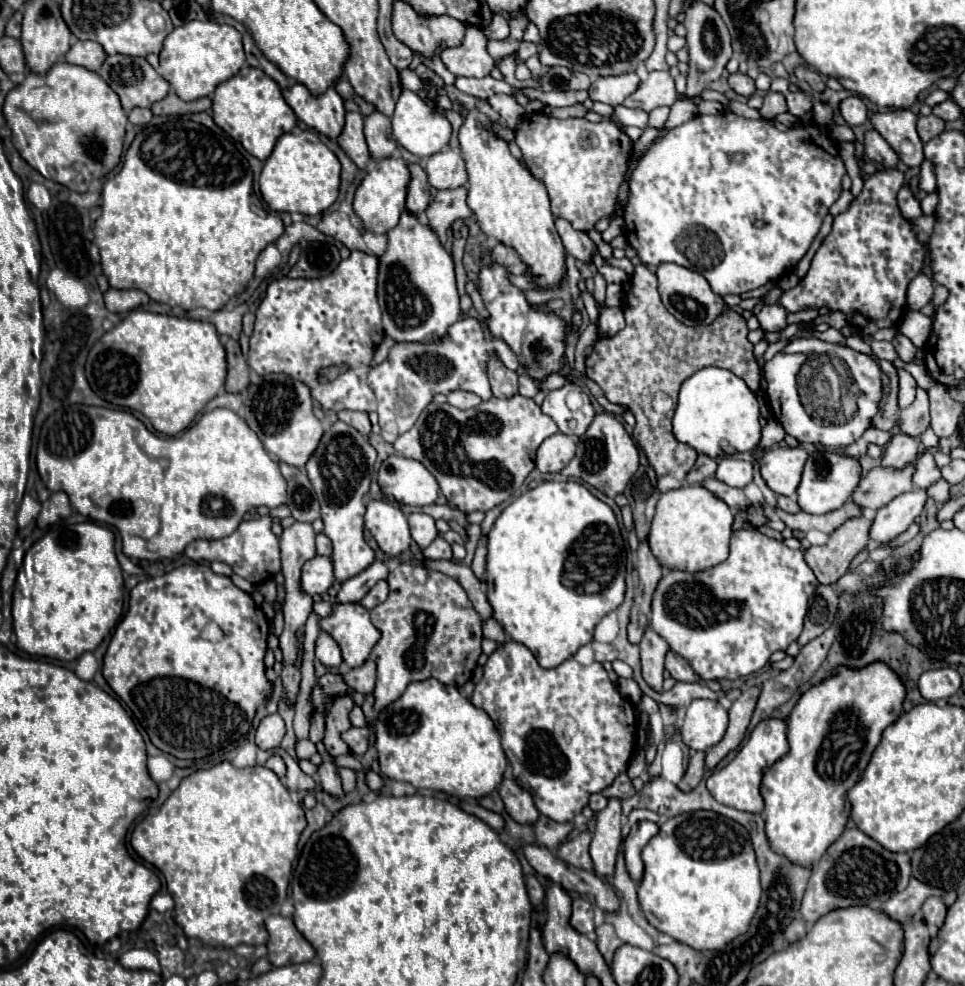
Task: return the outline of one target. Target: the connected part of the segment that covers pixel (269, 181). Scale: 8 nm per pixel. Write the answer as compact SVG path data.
M314 130L282 134L272 154L264 162L260 174L262 198L276 212L300 212L306 216L318 216L334 204L338 198L338 186L340 162Z

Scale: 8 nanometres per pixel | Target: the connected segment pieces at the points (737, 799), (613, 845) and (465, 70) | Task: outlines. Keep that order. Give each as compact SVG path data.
M766 718L766 720L758 722L756 728L752 730L748 742L738 750L734 760L726 768L722 768L720 774L712 774L708 778L706 786L708 786L710 794L726 806L746 810L746 812L762 812L764 810L764 800L760 796L762 774L770 762L776 762L780 756L784 756L788 752L786 732L788 732L788 726L780 718Z
M610 798L608 806L602 812L598 812L598 816L596 816L596 832L594 832L594 838L590 844L590 858L594 864L594 872L598 876L614 874L616 854L618 854L620 842L622 842L620 820L622 820L620 800Z
M468 26L462 46L442 50L444 66L456 76L464 78L484 78L494 68L494 60L486 52L488 38L476 28Z

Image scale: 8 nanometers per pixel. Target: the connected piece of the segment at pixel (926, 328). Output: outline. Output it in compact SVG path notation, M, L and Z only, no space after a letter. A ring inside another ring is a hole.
M906 310L902 320L898 322L898 328L906 338L910 338L910 342L916 348L924 348L928 336L932 332L932 318L924 316L922 312L916 312L916 310Z

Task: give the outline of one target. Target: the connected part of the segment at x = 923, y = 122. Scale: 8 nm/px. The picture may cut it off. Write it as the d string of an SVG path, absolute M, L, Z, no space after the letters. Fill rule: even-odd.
M918 116L918 134L924 142L932 140L934 136L942 134L944 132L944 122L936 116Z

